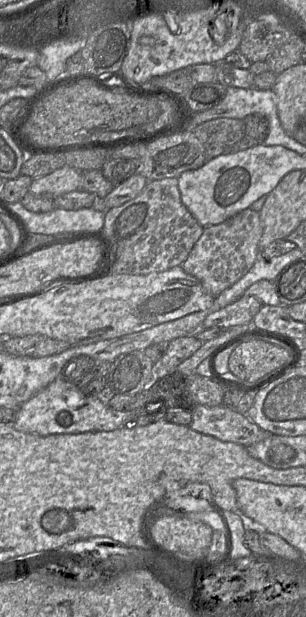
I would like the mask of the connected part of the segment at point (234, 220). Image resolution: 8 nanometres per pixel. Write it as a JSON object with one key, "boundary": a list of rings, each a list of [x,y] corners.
{"boundary":[[[244,209],[220,224],[204,227],[201,237],[181,266],[187,274],[198,279],[209,294],[216,297],[252,268],[258,257],[261,236],[259,212]]]}

